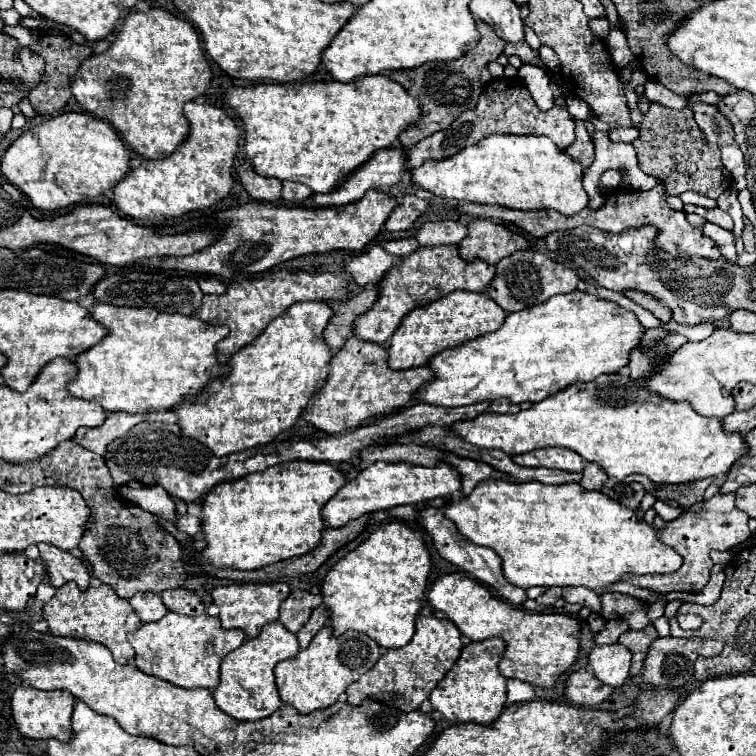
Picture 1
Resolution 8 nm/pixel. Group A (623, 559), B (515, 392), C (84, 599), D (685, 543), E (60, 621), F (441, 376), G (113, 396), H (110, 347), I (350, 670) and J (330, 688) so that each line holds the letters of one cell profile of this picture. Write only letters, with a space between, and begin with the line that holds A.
A
B F
C E
D
G H
I J

